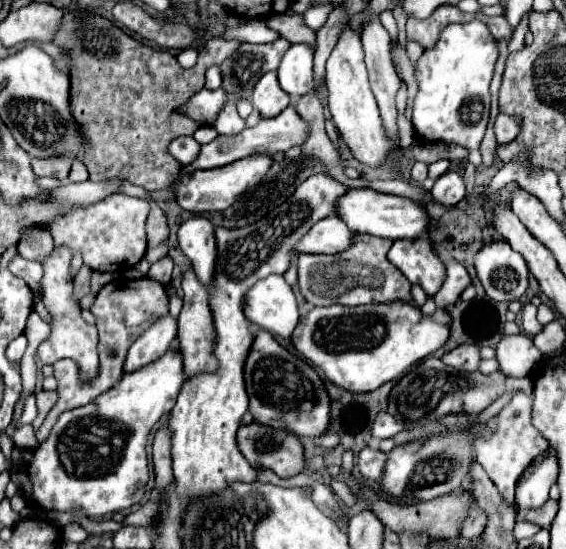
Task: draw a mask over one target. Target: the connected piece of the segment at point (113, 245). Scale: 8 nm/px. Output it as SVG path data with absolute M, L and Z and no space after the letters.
M113 194L95 206L73 210L61 218L55 218L49 224L51 236L55 244L69 246L73 252L79 250L83 254L83 262L95 272L123 272L133 268L147 250L145 238L145 220L149 214L149 204L141 198Z

